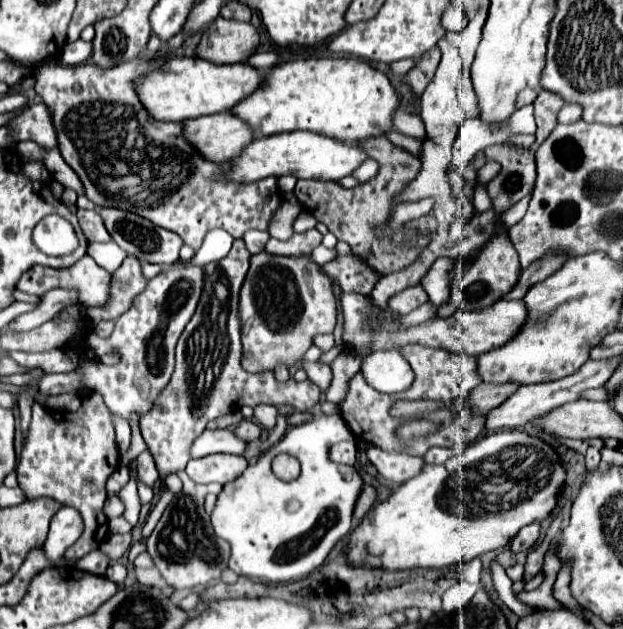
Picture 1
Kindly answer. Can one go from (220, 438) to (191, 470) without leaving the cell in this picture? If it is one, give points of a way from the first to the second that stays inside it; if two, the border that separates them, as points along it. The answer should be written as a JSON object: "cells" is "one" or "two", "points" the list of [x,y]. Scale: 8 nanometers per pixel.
{"cells":"two","points":[[190,458],[205,457],[205,455],[222,452],[233,455],[243,454]]}

